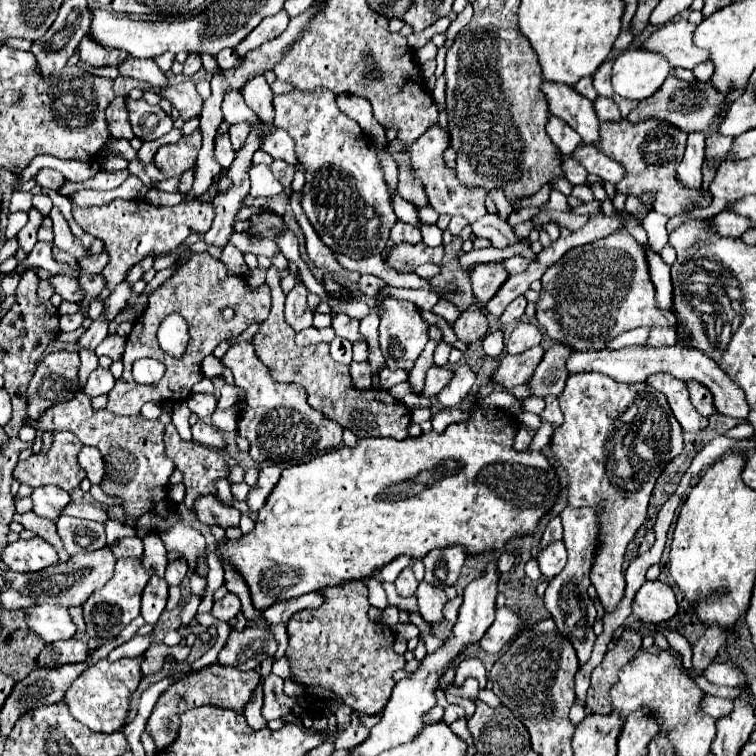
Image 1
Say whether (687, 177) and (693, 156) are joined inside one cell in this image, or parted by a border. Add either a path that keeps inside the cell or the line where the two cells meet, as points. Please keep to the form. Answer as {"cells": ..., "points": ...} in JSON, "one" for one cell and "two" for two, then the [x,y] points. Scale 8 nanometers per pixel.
{"cells":"one","points":[[691,167]]}

